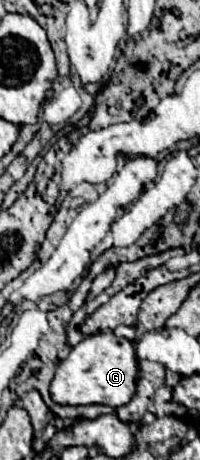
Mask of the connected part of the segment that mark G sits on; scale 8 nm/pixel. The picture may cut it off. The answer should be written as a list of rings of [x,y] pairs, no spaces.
[[[98,332],[72,348],[66,360],[56,368],[50,384],[50,396],[56,404],[108,404],[124,406],[136,394],[138,358],[134,342],[116,336],[114,332]]]

